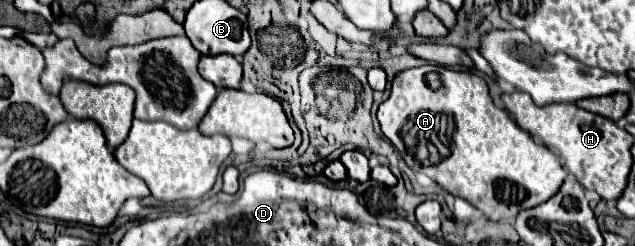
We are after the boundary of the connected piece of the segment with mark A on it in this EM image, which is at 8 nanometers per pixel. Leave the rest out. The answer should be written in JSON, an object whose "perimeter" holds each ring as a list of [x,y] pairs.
{"perimeter":[[[437,64],[409,68],[395,76],[391,96],[379,106],[377,120],[381,132],[393,142],[411,170],[427,174],[449,194],[465,198],[489,220],[515,218],[519,210],[543,204],[567,178],[557,156],[523,132],[505,110],[497,108],[489,96],[485,80],[473,72],[455,72]]]}

